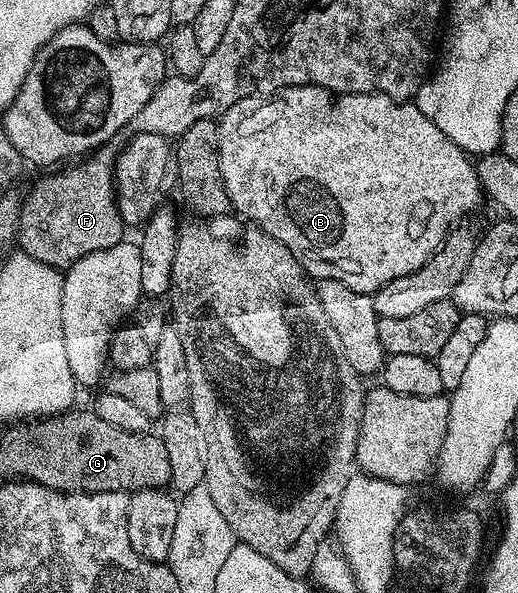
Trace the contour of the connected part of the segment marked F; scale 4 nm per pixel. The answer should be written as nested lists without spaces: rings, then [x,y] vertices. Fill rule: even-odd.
[[[103,147],[83,159],[79,168],[71,172],[54,170],[51,176],[42,176],[35,182],[18,209],[16,244],[21,251],[36,258],[36,262],[65,270],[96,250],[123,243],[124,225],[118,213],[118,197],[114,195],[116,152],[112,149]]]

